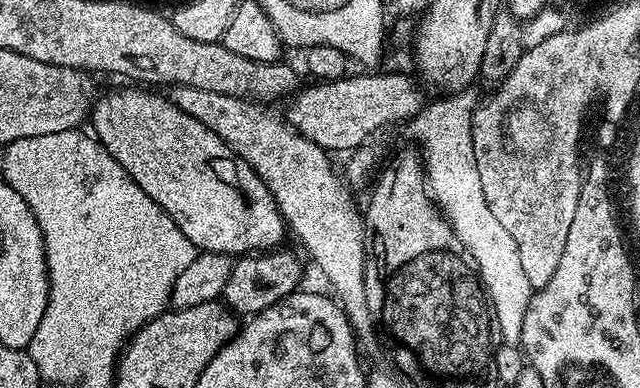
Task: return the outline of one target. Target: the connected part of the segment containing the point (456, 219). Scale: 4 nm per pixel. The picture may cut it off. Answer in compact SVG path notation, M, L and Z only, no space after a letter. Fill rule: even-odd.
M472 86L461 92L444 95L443 100L428 103L409 121L413 135L419 139L418 147L427 174L427 186L440 209L445 213L448 222L459 238L462 251L469 257L470 263L477 269L477 275L483 282L483 291L487 293L489 307L493 313L493 324L503 337L502 343L519 344L521 326L525 322L525 310L529 306L533 289L529 278L525 278L525 269L521 266L521 254L517 250L517 242L513 242L513 234L497 222L493 210L489 210L489 202L485 202L485 190L481 190L481 174L477 174L477 158L473 154L473 134L471 133L471 114L479 107L478 87Z

